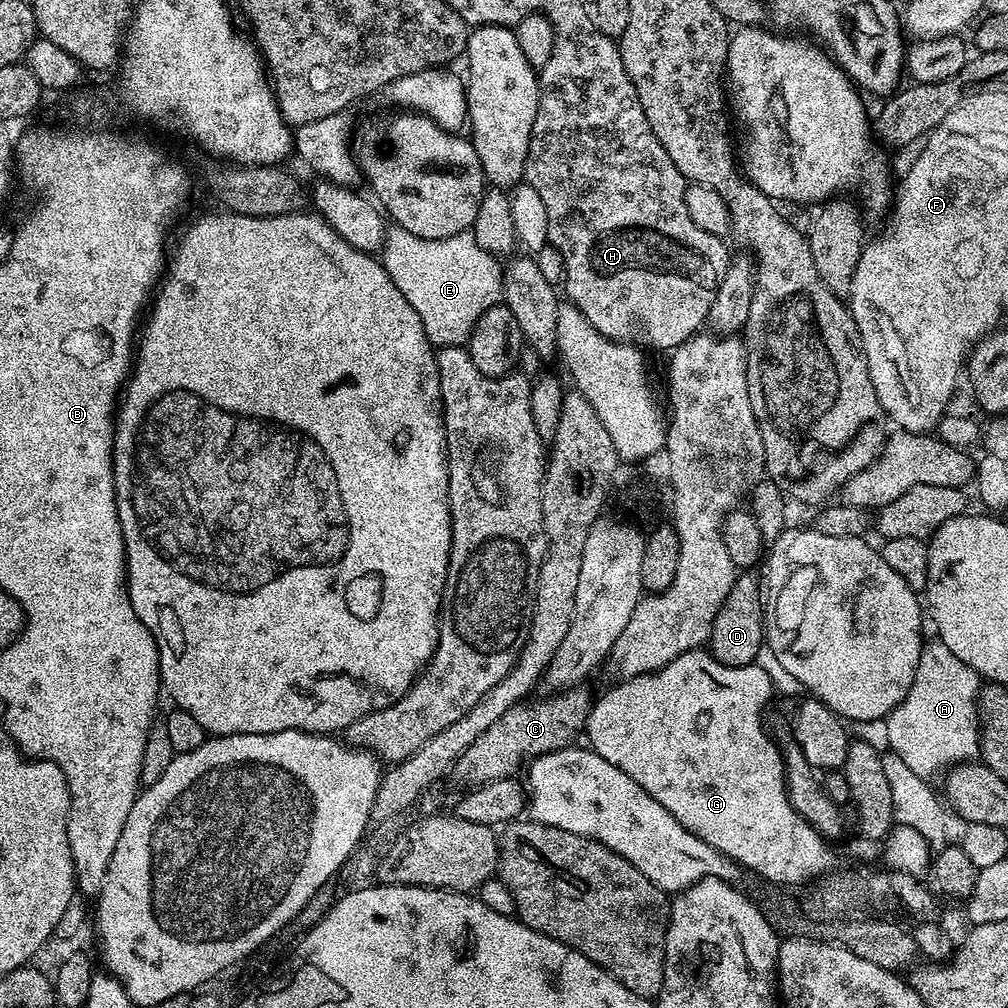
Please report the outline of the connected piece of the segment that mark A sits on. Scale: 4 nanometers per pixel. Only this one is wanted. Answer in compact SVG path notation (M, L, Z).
M939 638L931 639L921 645L914 681L906 698L885 719L890 750L898 754L913 772L927 780L979 755L976 700L982 686L978 672Z

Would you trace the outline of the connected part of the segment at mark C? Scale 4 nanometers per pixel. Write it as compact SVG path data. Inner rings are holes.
M573 686L553 691L545 700L529 699L523 704L516 704L486 734L478 734L478 739L470 745L470 750L456 759L454 776L464 786L475 786L495 779L515 777L516 771L542 754L550 754L559 748L569 747L576 735L585 731L588 723L588 711L594 703L593 693L588 693L584 686Z

